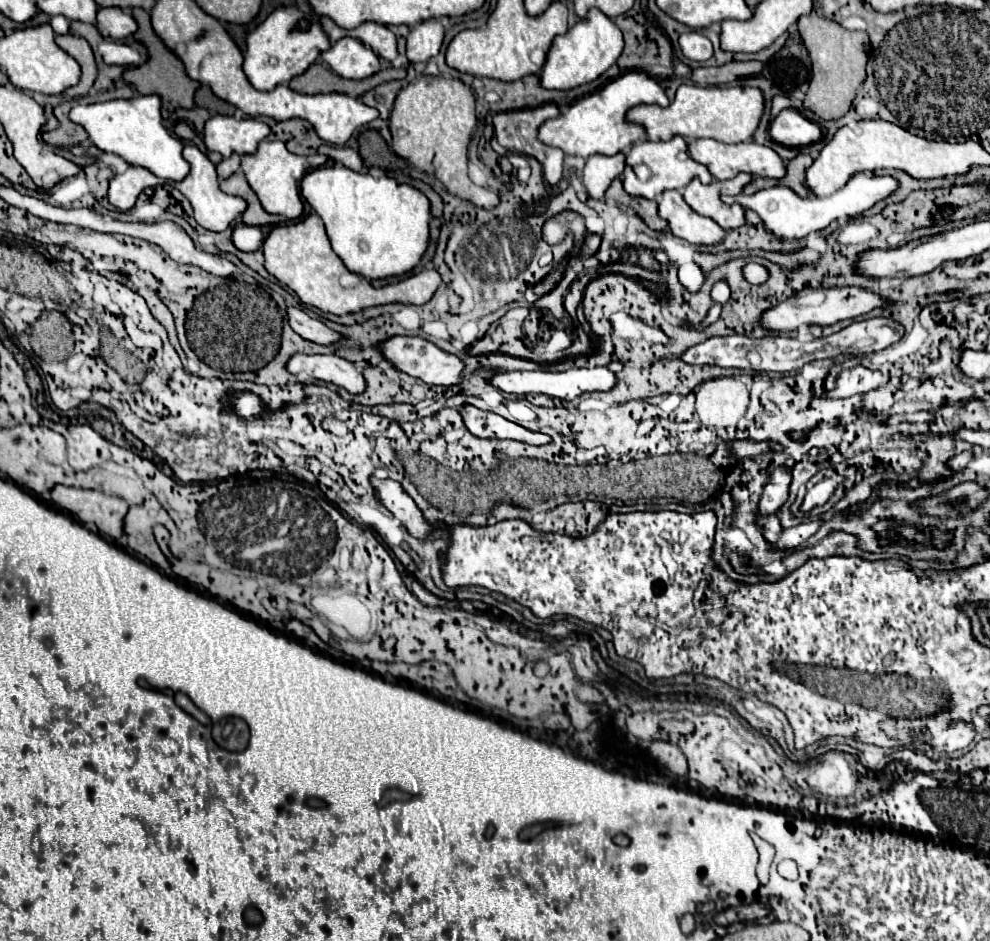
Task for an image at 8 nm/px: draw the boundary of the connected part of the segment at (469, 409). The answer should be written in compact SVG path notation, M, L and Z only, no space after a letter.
M465 406L461 414L463 414L465 426L469 428L469 432L479 438L501 438L501 440L511 438L511 440L533 444L533 446L543 446L543 444L551 442L551 438L547 434L531 432L515 422L505 420L503 416L497 416L493 412L485 412L485 410L477 410L475 406Z

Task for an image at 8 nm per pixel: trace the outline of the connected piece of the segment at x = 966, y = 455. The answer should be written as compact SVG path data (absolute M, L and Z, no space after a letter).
M961 452L961 454L951 456L951 458L945 462L945 466L951 468L953 472L959 472L959 470L967 468L967 464L969 464L971 460L973 460L973 452Z

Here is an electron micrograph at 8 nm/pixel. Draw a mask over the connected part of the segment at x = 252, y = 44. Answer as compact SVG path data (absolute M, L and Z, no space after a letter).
M281 6L249 32L243 70L257 90L273 90L275 86L287 84L295 76L303 74L329 46L329 36L325 34L317 14L305 14L295 6Z

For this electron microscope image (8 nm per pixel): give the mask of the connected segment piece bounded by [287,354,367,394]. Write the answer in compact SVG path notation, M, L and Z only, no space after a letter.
M295 354L289 360L287 370L297 376L307 374L313 380L323 380L327 384L341 386L351 394L363 394L367 390L367 382L361 370L335 354L329 354L329 356Z

